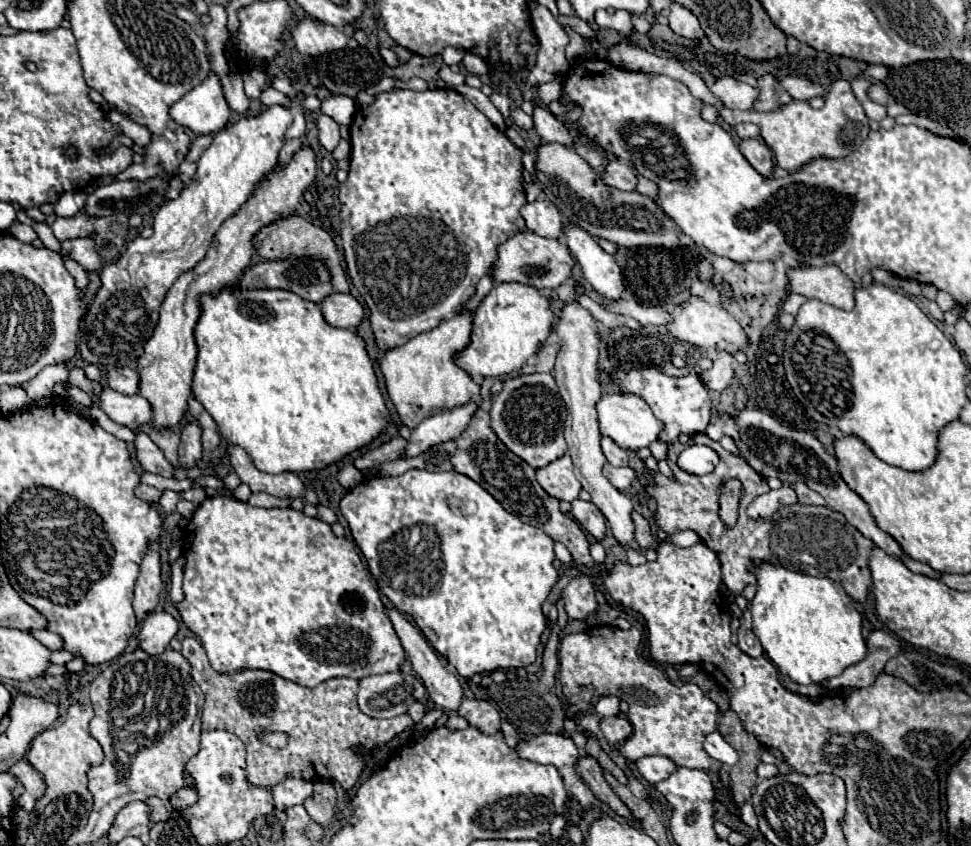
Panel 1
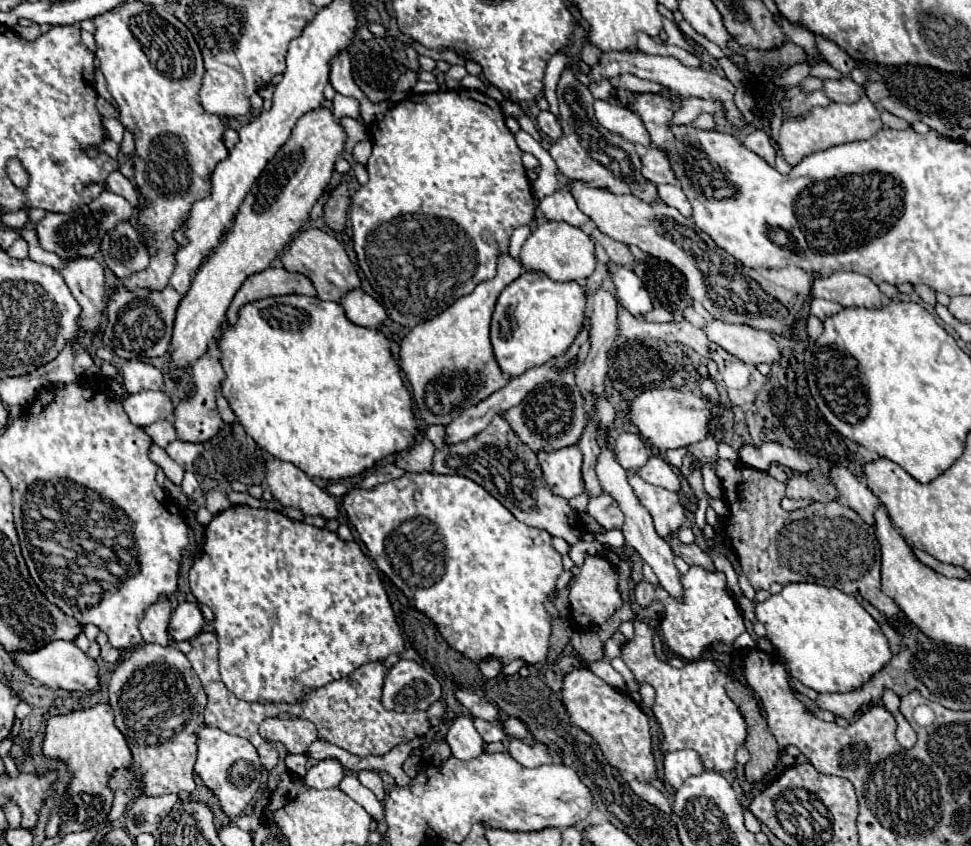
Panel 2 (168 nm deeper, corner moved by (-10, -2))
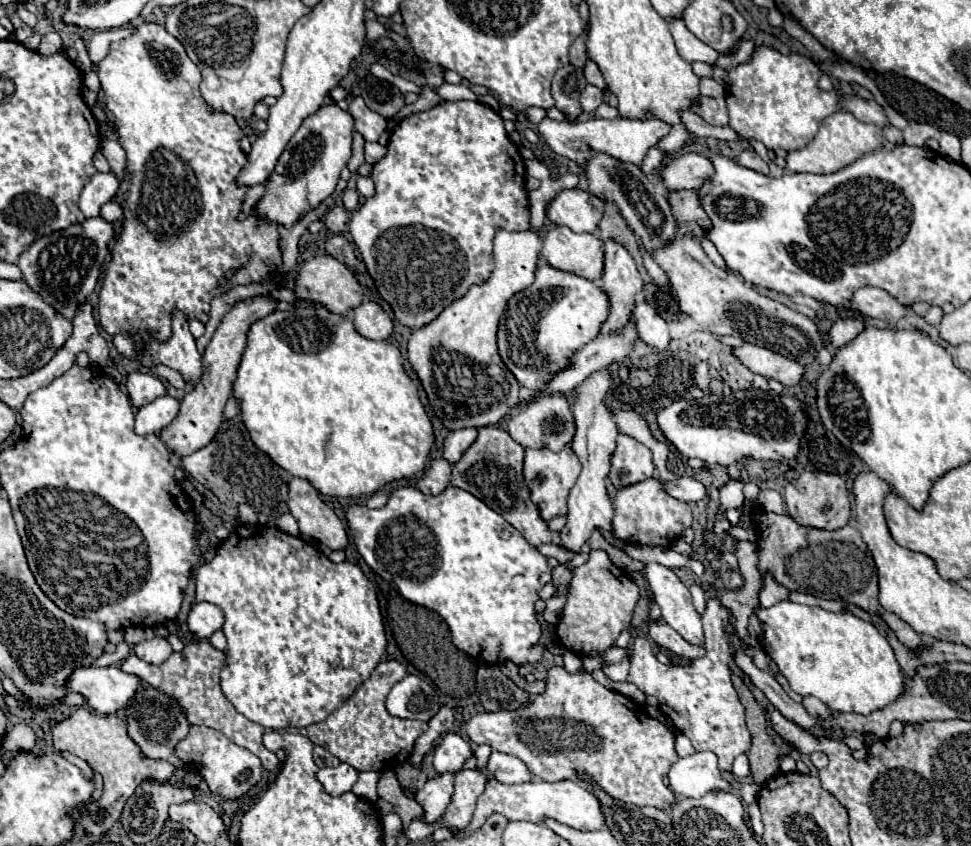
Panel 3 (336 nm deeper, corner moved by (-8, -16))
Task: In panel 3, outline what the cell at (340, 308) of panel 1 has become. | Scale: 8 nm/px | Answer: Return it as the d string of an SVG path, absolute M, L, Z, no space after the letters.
M361 302L351 312L357 332L369 340L385 340L393 332L393 322L389 314L377 302Z

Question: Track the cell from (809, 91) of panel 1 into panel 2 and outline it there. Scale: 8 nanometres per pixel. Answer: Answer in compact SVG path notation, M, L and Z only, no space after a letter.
M839 78L839 80L825 80L823 92L833 100L833 102L843 102L843 104L853 104L857 102L863 94L865 88L851 78Z

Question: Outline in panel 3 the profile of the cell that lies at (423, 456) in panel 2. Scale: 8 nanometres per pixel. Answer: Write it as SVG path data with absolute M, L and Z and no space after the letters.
M435 458L427 466L425 474L417 480L415 488L423 494L441 494L449 486L451 478L451 464L445 458Z

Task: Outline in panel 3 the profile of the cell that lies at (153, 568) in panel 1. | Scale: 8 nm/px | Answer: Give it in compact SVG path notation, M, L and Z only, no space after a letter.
M157 636L157 638L151 638L151 640L143 640L139 644L135 644L133 648L135 656L145 660L145 662L151 662L151 664L161 664L165 662L169 656L171 656L171 644L167 642L167 638L163 636Z

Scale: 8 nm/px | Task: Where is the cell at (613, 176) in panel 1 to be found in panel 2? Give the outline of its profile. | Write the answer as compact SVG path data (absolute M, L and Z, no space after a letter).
M649 146L647 154L641 158L643 162L643 176L655 184L675 184L677 178L671 170L667 152L657 148L657 146Z

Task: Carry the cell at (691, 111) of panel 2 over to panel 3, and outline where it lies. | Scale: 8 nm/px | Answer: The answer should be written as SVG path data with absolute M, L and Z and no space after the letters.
M545 118L539 122L537 130L555 154L565 156L569 160L585 162L593 152L607 152L609 156L613 156L617 160L631 162L637 166L643 162L647 150L671 132L669 124L665 124L663 120L657 120L657 118L651 118L651 120L627 120L627 118L603 120L601 118L601 120L587 120L587 122L577 122L577 124Z

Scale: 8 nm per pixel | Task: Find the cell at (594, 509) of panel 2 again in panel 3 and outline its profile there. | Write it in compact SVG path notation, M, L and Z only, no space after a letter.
M655 478L619 488L613 500L613 508L615 508L615 514L611 520L613 536L629 544L643 544L651 548L655 546L671 548L693 522L689 504L665 494L661 488L661 482Z

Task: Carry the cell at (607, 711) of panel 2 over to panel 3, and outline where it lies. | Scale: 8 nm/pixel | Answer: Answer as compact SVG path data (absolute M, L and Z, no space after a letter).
M553 666L553 668L549 670L549 676L547 676L547 690L545 690L545 694L533 696L533 698L529 700L529 706L527 706L525 710L515 710L515 712L503 712L503 710L501 710L501 712L485 712L485 720L483 720L483 722L481 722L481 718L483 718L483 716L479 716L479 720L473 720L473 722L471 722L473 726L469 726L469 730L467 730L469 738L471 738L475 744L487 744L487 746L491 746L491 748L497 750L497 752L517 756L519 760L525 762L525 766L529 768L529 772L531 772L533 776L537 776L537 778L541 778L541 780L545 780L545 782L557 782L557 780L565 780L565 778L575 778L577 772L587 772L609 796L613 796L613 798L617 798L617 800L621 800L621 802L625 802L625 804L633 804L633 806L655 806L655 808L667 810L667 808L671 808L671 804L675 802L675 794L673 794L673 792L665 786L665 782L663 782L663 778L665 778L665 774L669 772L671 764L679 760L679 756L675 754L675 748L673 748L673 744L675 744L673 732L671 732L667 726L663 726L661 722L649 718L647 712L645 712L645 708L643 708L641 704L637 704L637 702L631 704L631 698L627 698L627 696L623 696L623 694L619 694L619 692L607 690L605 686L601 686L599 682L595 682L589 672L569 674L569 672L565 672L565 668L561 668L561 666Z

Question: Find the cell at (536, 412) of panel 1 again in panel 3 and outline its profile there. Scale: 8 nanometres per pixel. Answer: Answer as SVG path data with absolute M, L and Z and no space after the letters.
M567 396L535 398L529 406L513 412L513 416L507 420L507 432L523 448L549 448L551 452L559 452L561 448L565 448L565 444L573 442L575 432L575 420Z

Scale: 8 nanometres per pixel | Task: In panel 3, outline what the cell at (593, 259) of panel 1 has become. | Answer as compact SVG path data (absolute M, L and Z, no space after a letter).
M635 302L631 320L637 328L637 334L643 342L647 342L653 348L663 350L669 344L669 330L667 322L651 308L647 302Z

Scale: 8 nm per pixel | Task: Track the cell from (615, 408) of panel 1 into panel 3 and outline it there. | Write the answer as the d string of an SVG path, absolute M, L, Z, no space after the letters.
M737 390L731 394L715 396L707 394L701 402L697 400L675 400L667 408L655 414L655 422L663 436L677 448L677 452L685 458L699 458L709 466L721 464L729 466L743 456L751 456L757 460L783 460L795 458L799 452L799 438L807 426L807 416L803 414L803 404L793 396L781 396L763 390Z

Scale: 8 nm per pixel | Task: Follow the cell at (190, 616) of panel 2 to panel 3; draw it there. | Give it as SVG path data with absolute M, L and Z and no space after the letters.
M209 602L195 604L187 616L187 626L195 640L209 638L215 630L223 626L223 612Z

